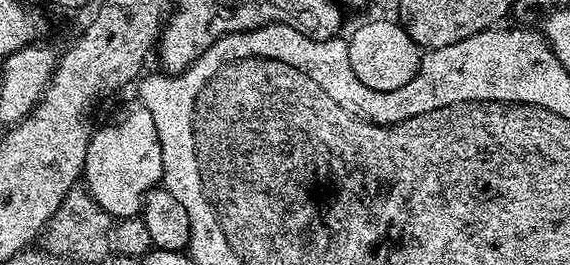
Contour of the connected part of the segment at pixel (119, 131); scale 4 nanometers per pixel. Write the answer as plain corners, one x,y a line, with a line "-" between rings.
132,101
128,107
123,107
104,127
94,128
89,149
85,153
85,165
83,166
82,182
87,192
105,209
105,213
111,215
112,220
129,219
140,214
143,206
143,198
152,189
160,186
163,177
163,158
161,157
161,141
157,137
157,125
153,125
153,113
145,109
143,104

